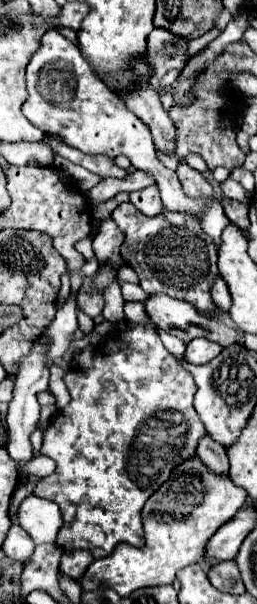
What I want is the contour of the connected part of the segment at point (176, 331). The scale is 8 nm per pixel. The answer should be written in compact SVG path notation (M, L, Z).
M159 293L151 295L147 301L143 301L143 305L155 325L185 343L195 337L207 337L209 341L215 341L223 347L239 343L239 333L235 329L229 329L227 325L221 325L215 319L199 315L191 303Z

